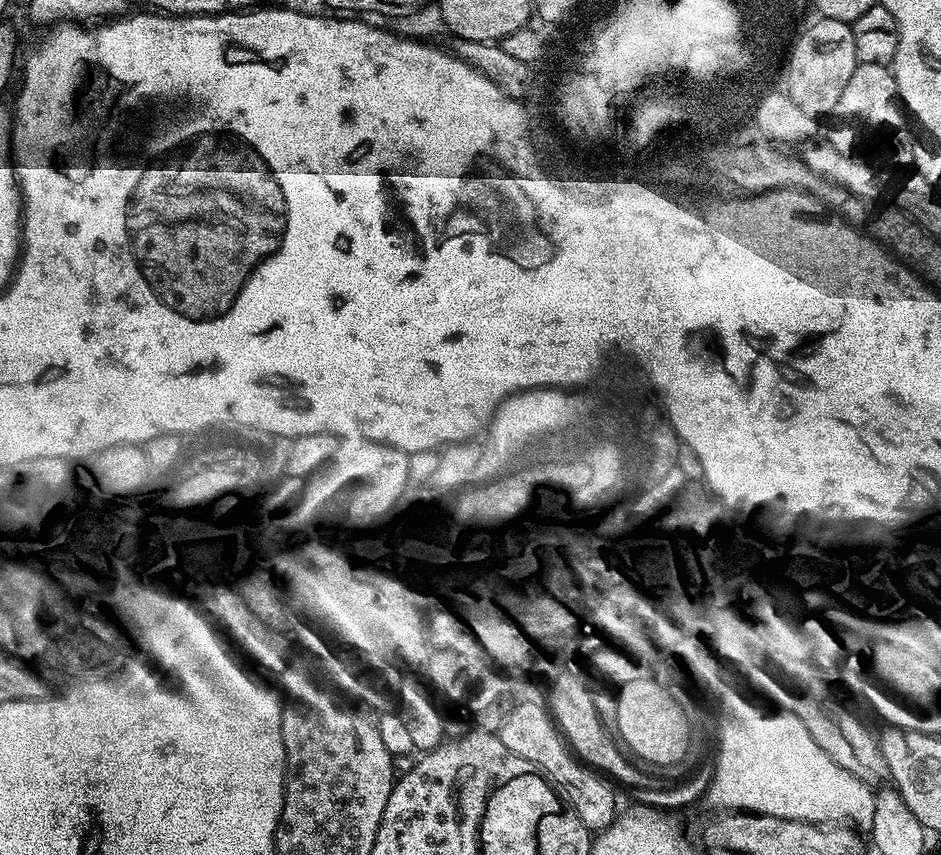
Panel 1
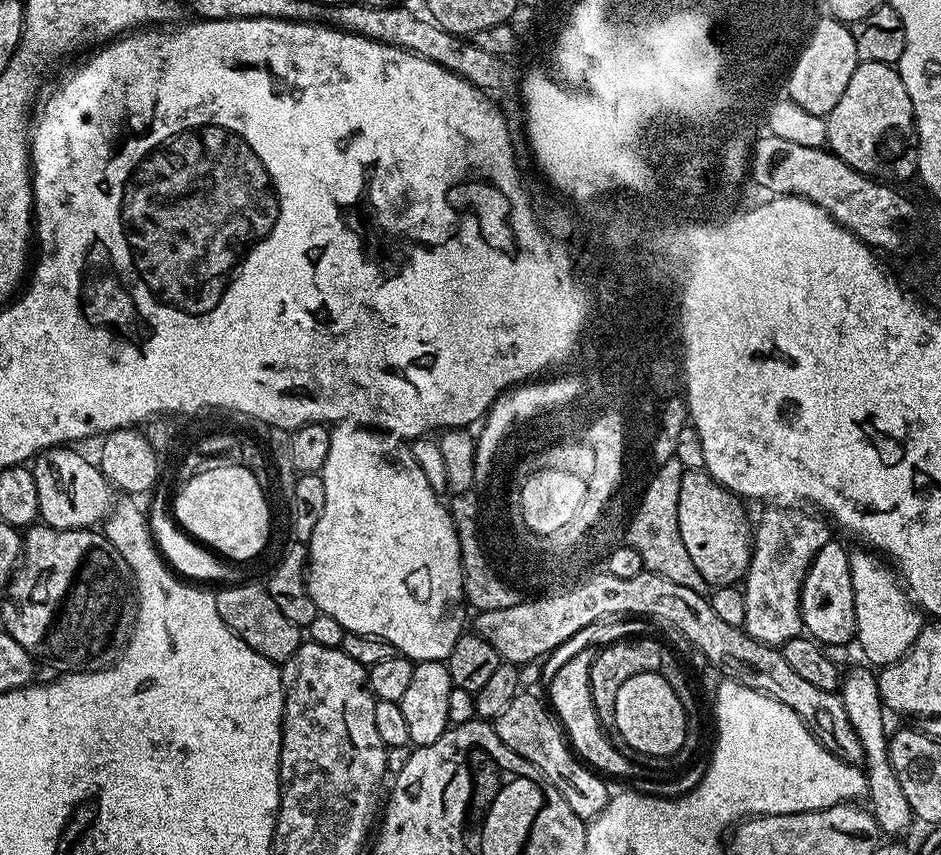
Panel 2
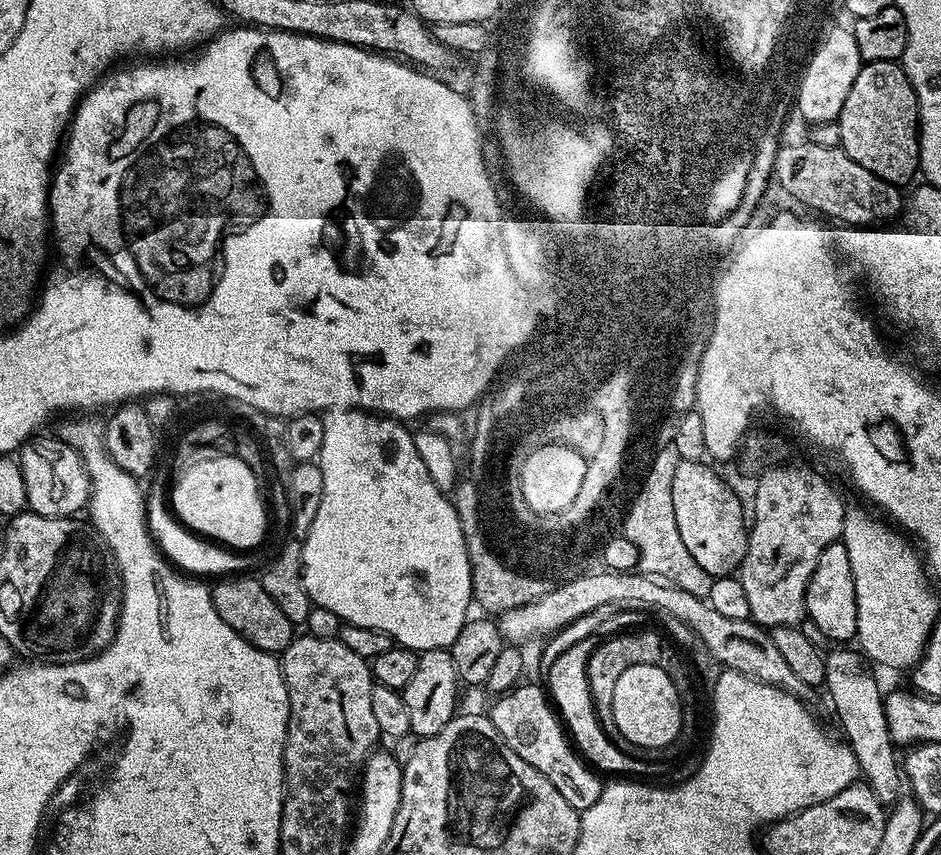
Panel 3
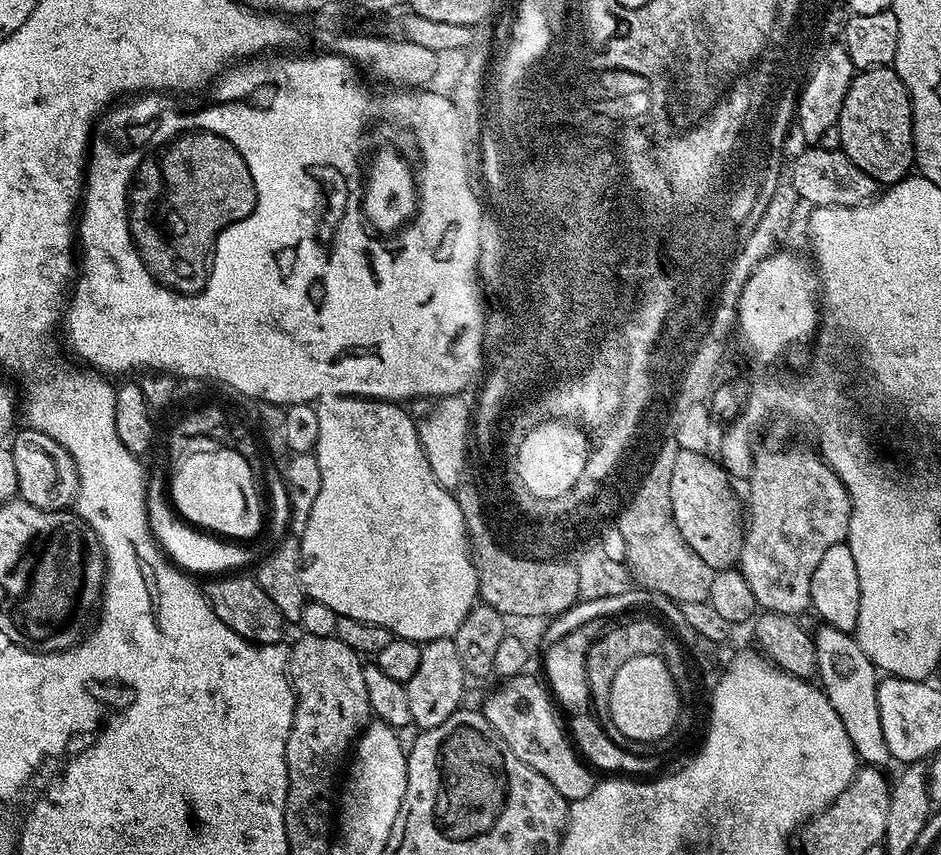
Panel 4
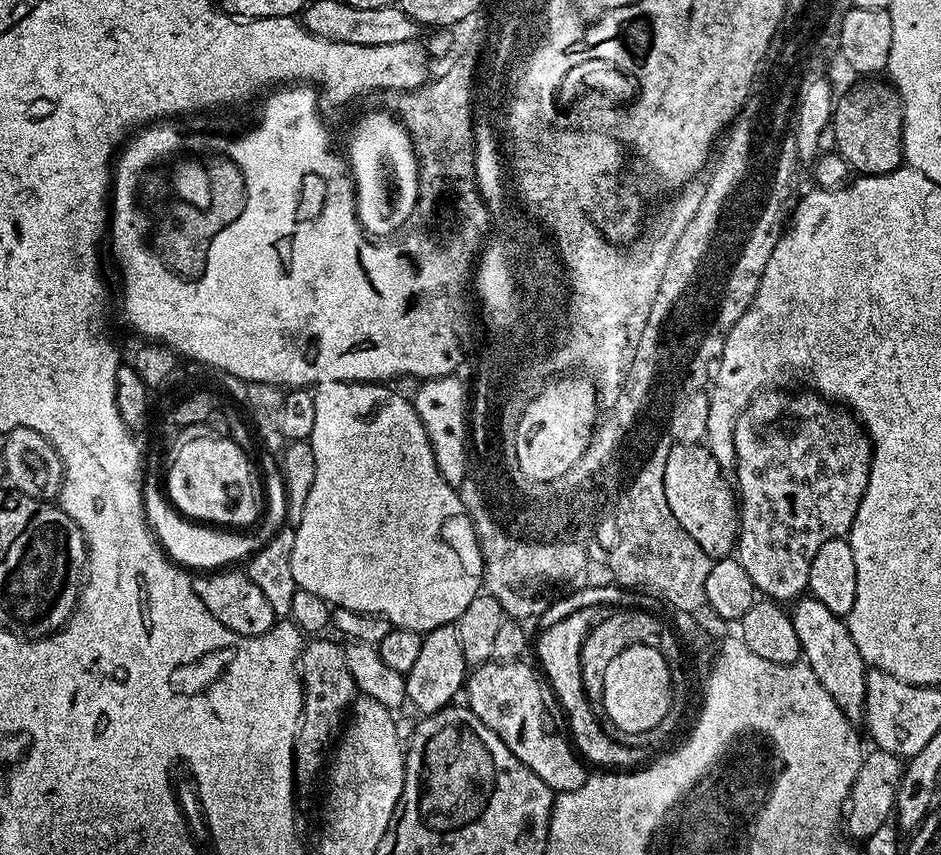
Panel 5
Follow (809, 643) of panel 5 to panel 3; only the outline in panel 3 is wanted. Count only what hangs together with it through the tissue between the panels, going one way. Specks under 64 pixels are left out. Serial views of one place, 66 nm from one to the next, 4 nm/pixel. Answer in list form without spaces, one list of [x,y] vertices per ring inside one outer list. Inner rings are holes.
[[[828,652],[824,661],[826,674],[824,684],[828,696],[836,707],[836,716],[840,719],[840,728],[844,731],[843,739],[854,754],[856,766],[863,783],[874,790],[878,802],[891,806],[902,795],[902,772],[898,767],[896,752],[898,745],[890,738],[890,726],[886,726],[884,696],[880,684],[872,673],[873,665],[865,661],[856,652]]]

